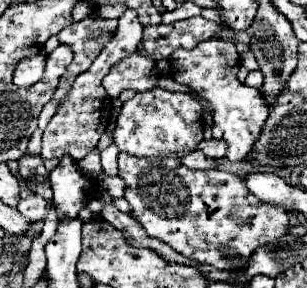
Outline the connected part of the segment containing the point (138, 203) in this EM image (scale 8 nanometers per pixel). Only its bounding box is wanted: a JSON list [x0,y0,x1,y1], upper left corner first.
[119,154,289,272]

